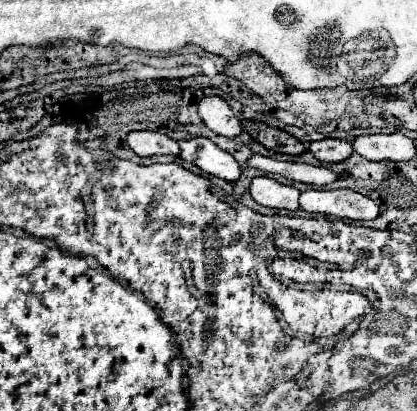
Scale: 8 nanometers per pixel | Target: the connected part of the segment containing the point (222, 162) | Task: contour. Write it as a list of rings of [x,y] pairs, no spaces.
[[[193,137],[193,139],[181,139],[179,141],[179,157],[185,161],[195,163],[199,169],[203,169],[209,175],[215,175],[225,181],[235,181],[241,175],[241,167],[235,161],[235,157],[223,149],[219,149],[213,141],[205,137]]]

